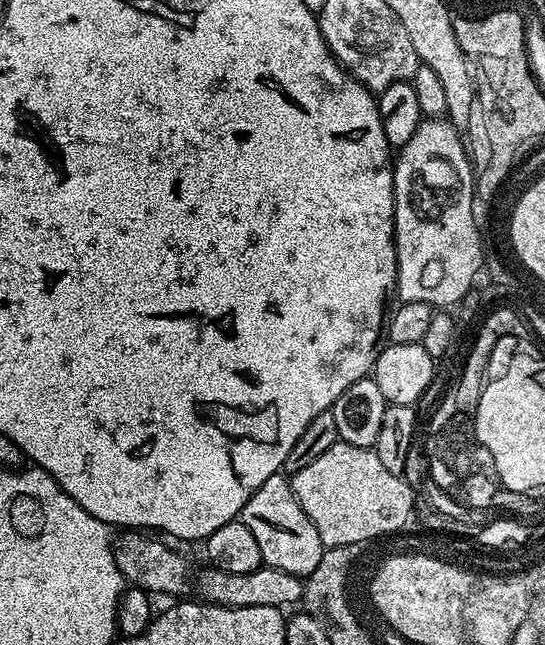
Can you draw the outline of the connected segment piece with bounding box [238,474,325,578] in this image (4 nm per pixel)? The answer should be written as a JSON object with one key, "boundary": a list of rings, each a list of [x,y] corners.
{"boundary":[[[277,474],[266,478],[266,482],[262,482],[262,486],[258,486],[254,494],[250,494],[238,518],[246,526],[246,530],[254,534],[260,559],[267,567],[307,578],[314,566],[322,562],[325,549],[322,538],[318,538],[318,530],[314,530],[314,522],[306,518],[306,510],[302,510],[292,489],[292,481],[287,475]]]}

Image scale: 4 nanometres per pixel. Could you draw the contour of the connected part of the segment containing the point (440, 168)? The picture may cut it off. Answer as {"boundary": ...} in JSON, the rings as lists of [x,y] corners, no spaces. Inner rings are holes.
{"boundary":[[[424,118],[411,135],[410,142],[399,149],[392,173],[396,223],[395,295],[400,295],[400,304],[426,302],[433,306],[456,306],[472,289],[474,273],[486,255],[486,248],[480,245],[480,232],[476,229],[476,212],[472,209],[474,179],[469,149],[448,118]]]}

